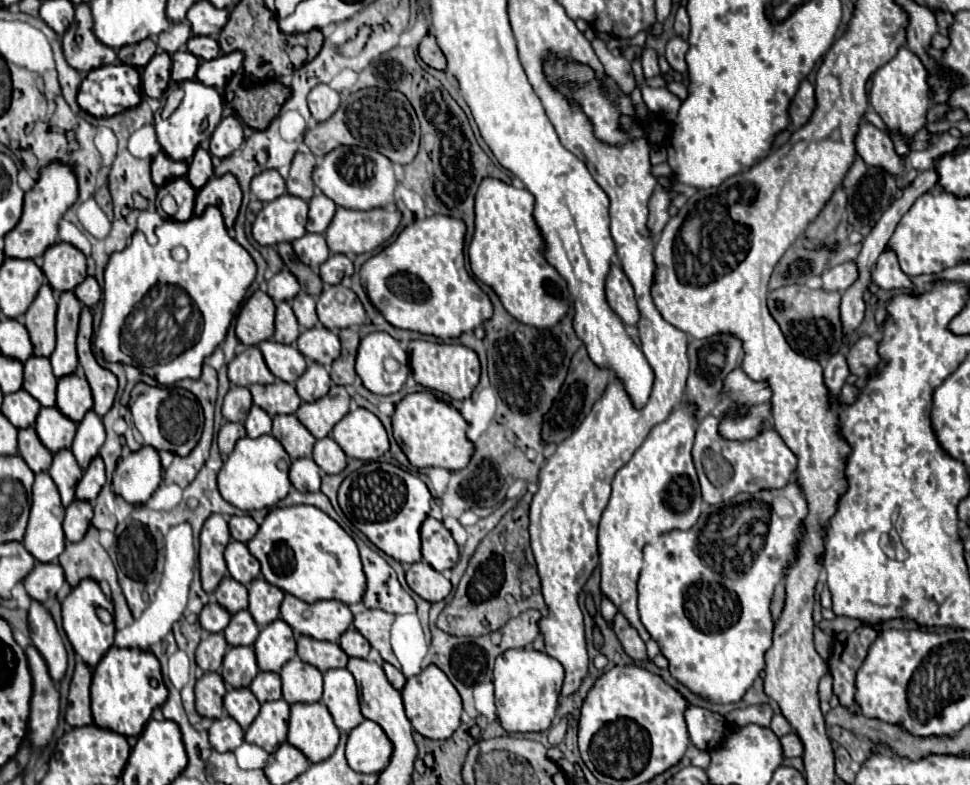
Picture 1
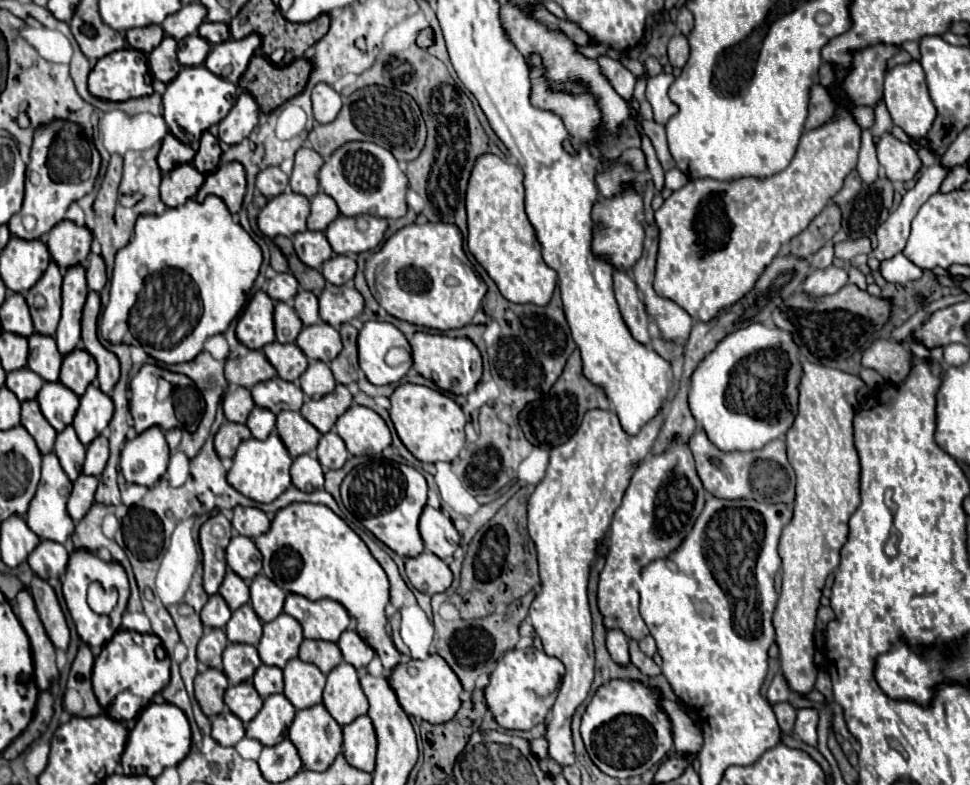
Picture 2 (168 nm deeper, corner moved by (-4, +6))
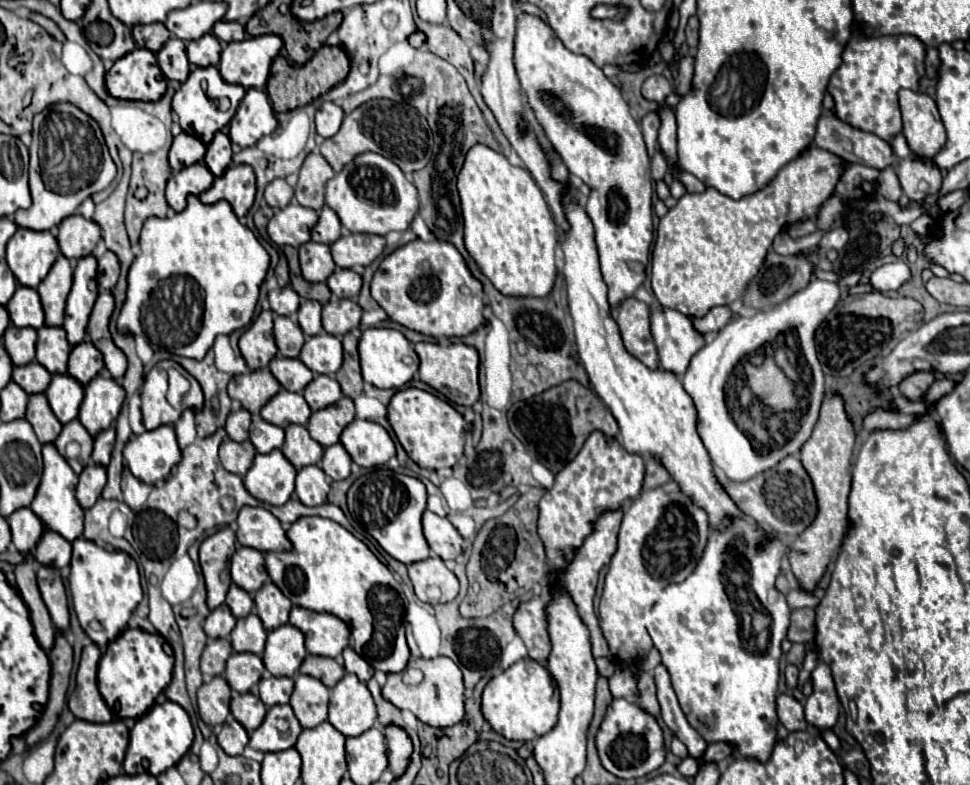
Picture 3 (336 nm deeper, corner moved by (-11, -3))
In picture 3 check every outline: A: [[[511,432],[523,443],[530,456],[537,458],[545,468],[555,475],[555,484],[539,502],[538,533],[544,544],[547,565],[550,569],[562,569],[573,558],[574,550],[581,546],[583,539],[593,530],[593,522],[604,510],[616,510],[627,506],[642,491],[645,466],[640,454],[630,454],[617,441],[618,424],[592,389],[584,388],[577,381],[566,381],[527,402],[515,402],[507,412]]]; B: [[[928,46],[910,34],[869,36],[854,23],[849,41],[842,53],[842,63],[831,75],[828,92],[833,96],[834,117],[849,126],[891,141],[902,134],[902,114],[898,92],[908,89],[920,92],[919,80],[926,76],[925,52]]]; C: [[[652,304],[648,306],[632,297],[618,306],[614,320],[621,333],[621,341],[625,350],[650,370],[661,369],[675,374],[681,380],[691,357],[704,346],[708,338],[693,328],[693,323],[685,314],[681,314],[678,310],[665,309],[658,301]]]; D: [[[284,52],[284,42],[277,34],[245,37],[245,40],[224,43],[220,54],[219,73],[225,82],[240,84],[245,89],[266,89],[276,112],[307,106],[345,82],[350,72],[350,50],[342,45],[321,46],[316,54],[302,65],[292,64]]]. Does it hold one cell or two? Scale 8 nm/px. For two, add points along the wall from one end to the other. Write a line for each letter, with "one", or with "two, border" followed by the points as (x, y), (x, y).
A: two, border (616, 439), (609, 439), (598, 430), (593, 431), (583, 442), (576, 456), (556, 475)
B: one
C: two, border (650, 306), (651, 319), (649, 327), (656, 347), (660, 368)
D: two, border (283, 53), (280, 53), (271, 63), (265, 84), (266, 88)

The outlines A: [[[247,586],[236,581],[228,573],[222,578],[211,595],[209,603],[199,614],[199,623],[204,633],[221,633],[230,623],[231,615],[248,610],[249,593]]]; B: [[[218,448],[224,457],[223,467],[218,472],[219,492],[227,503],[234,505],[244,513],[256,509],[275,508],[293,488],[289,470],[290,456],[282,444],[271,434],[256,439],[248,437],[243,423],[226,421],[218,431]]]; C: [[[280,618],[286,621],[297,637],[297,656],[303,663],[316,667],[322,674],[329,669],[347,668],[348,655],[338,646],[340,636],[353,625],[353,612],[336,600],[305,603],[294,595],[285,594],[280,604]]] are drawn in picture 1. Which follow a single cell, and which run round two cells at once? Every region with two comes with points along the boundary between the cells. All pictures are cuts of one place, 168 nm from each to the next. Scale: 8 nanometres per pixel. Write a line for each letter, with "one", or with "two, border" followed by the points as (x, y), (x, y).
A: two, border (211, 597), (221, 604), (231, 614)
B: two, border (246, 436), (240, 438), (233, 446), (231, 452), (224, 457)
C: two, border (297, 637), (299, 635), (306, 635), (320, 640), (337, 642)

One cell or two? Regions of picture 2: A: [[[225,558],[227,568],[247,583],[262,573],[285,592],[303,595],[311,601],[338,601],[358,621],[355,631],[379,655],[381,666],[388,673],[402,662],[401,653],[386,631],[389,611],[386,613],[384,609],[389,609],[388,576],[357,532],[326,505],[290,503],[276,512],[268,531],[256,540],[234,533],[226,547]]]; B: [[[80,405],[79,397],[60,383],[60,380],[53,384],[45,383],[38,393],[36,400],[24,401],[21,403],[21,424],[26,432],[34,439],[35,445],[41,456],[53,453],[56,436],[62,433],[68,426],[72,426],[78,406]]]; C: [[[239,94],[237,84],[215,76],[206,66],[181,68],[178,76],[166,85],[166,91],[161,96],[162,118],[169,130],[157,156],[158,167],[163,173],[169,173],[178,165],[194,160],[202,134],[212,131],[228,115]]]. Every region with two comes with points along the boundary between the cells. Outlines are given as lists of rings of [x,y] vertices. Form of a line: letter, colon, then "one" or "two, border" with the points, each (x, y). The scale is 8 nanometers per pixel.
A: two, border (255, 540), (254, 544), (261, 554), (262, 572)
B: two, border (35, 400), (41, 414), (57, 433)
C: two, border (169, 131), (182, 141), (196, 150)

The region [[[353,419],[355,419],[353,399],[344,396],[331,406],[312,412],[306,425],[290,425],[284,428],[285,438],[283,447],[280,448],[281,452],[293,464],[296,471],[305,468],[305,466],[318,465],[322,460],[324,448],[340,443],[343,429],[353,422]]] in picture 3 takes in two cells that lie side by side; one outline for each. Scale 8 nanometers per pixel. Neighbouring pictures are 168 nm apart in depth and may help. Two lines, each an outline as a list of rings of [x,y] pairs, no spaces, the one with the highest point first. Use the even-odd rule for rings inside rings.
[[[344,396],[331,406],[312,412],[306,427],[311,438],[324,449],[340,443],[343,429],[353,422],[353,419],[355,419],[353,399]]]
[[[290,425],[284,431],[284,443],[280,449],[296,471],[320,463],[324,449],[311,438],[306,425]]]

